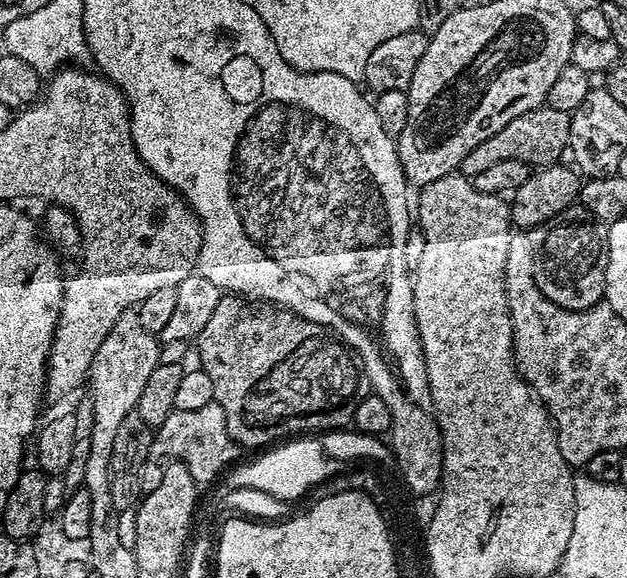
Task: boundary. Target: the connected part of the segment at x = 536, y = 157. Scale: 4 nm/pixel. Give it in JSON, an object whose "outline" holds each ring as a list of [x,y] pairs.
{"outline":[[[548,107],[533,108],[508,122],[508,126],[500,126],[492,138],[484,138],[480,146],[472,146],[460,165],[461,175],[472,178],[483,170],[499,162],[524,162],[528,166],[549,166],[563,159],[570,142],[571,113],[564,110],[552,110]]]}

